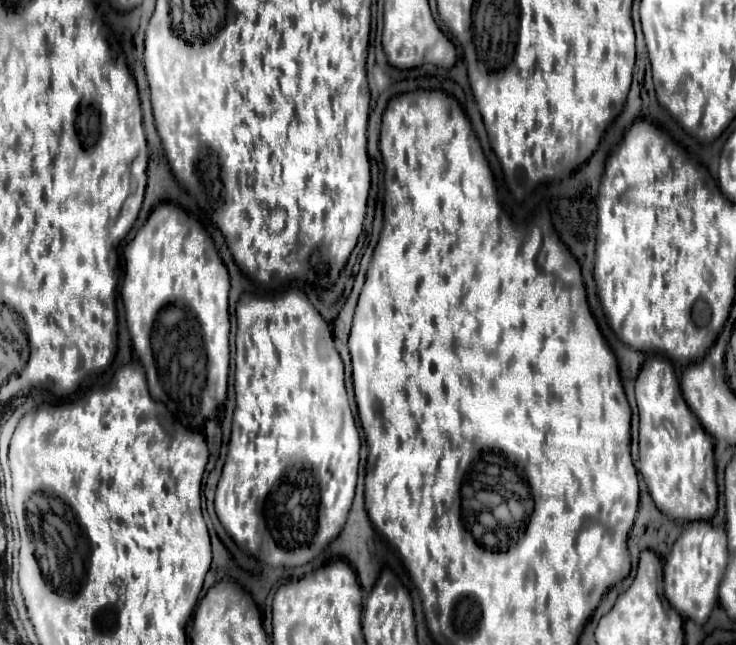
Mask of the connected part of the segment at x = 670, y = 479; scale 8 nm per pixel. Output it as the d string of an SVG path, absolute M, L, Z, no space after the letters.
M648 357L636 379L640 411L640 473L654 505L674 521L710 521L716 513L716 469L712 437L686 409L674 367L664 357Z

